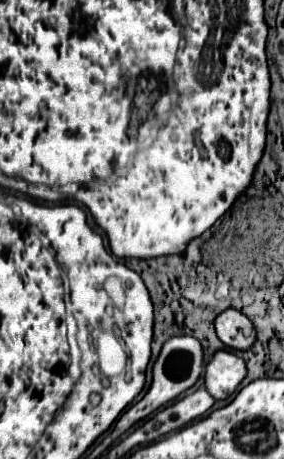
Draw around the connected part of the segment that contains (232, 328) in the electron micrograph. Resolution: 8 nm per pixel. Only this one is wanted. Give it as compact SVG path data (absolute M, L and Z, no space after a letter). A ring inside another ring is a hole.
M225 309L217 315L215 333L229 349L249 349L255 341L253 323L237 309Z

